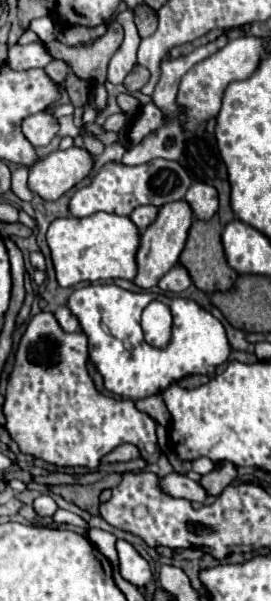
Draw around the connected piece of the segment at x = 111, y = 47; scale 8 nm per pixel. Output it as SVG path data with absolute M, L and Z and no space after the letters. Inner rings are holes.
M110 21L106 33L100 39L96 39L90 47L68 47L60 41L48 43L46 47L54 59L66 61L80 79L100 85L106 81L108 61L118 51L122 37L124 37L122 25Z

